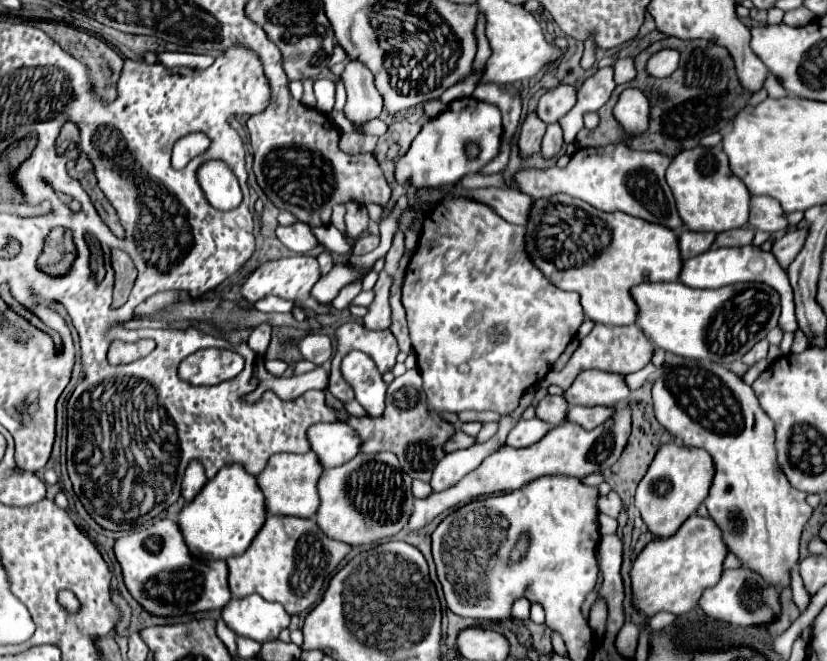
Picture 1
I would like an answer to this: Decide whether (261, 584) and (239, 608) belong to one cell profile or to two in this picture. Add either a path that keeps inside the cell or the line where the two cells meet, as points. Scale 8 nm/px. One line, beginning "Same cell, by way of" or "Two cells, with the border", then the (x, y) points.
Two cells, with the border (232, 597), (243, 598), (257, 594), (267, 601), (283, 605), (285, 611), (291, 616)

